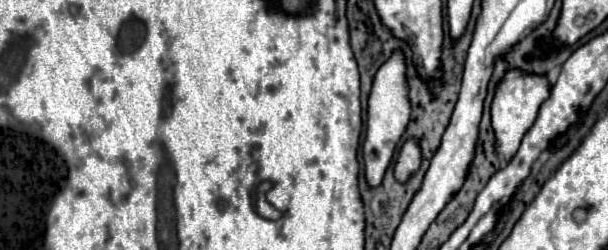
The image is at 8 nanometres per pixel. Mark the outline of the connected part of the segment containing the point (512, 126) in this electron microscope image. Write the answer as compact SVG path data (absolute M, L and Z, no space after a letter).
M515 69L515 73L507 73L507 77L501 81L499 89L495 91L495 99L491 103L491 123L495 129L497 137L497 153L503 155L505 159L511 159L525 133L533 127L537 119L537 111L541 103L549 97L549 83L545 77L535 77L535 75L525 75Z

